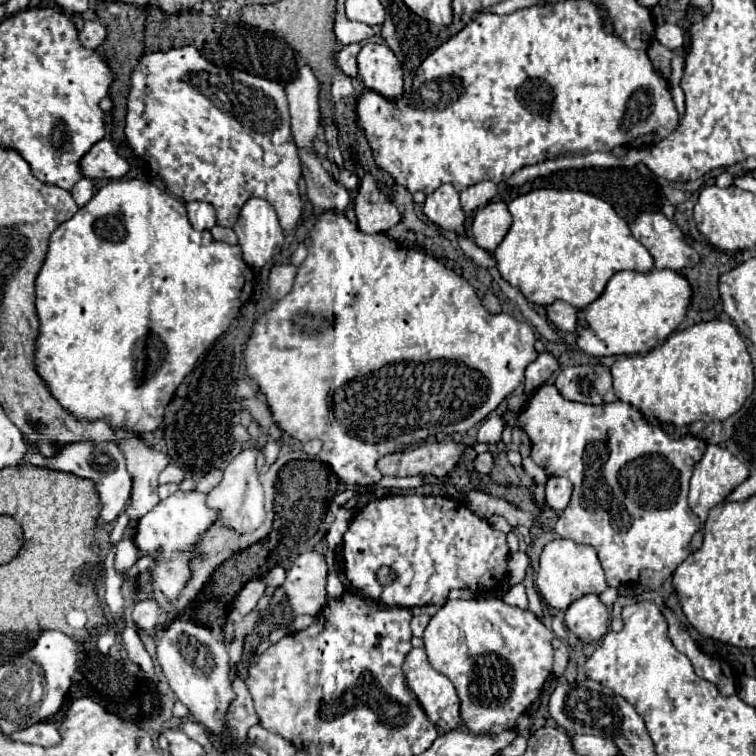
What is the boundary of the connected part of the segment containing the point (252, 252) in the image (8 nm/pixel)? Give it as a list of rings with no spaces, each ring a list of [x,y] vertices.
[[[263,198],[247,200],[233,230],[239,238],[243,260],[255,270],[263,268],[281,250],[285,240],[275,208]]]

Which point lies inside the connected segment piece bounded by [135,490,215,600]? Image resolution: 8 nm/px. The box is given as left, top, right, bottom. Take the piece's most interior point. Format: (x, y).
(177, 523)

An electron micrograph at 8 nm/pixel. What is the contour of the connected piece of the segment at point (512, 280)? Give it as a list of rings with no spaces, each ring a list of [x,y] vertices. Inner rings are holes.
[[[533,190],[529,194],[517,196],[509,202],[509,212],[513,216],[513,226],[509,228],[507,236],[495,250],[497,270],[501,278],[517,288],[527,302],[537,306],[551,306],[555,300],[569,302],[575,308],[587,308],[595,302],[609,278],[625,268],[639,268],[639,272],[649,272],[653,268],[653,258],[647,248],[635,240],[629,232],[629,226],[617,212],[603,202],[585,192],[575,190]]]

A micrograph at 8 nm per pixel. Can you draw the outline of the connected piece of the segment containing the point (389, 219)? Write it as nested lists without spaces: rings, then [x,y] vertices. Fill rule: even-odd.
[[[365,172],[355,198],[355,214],[359,228],[367,234],[381,234],[401,222],[401,212],[397,206],[377,188],[375,178]]]

